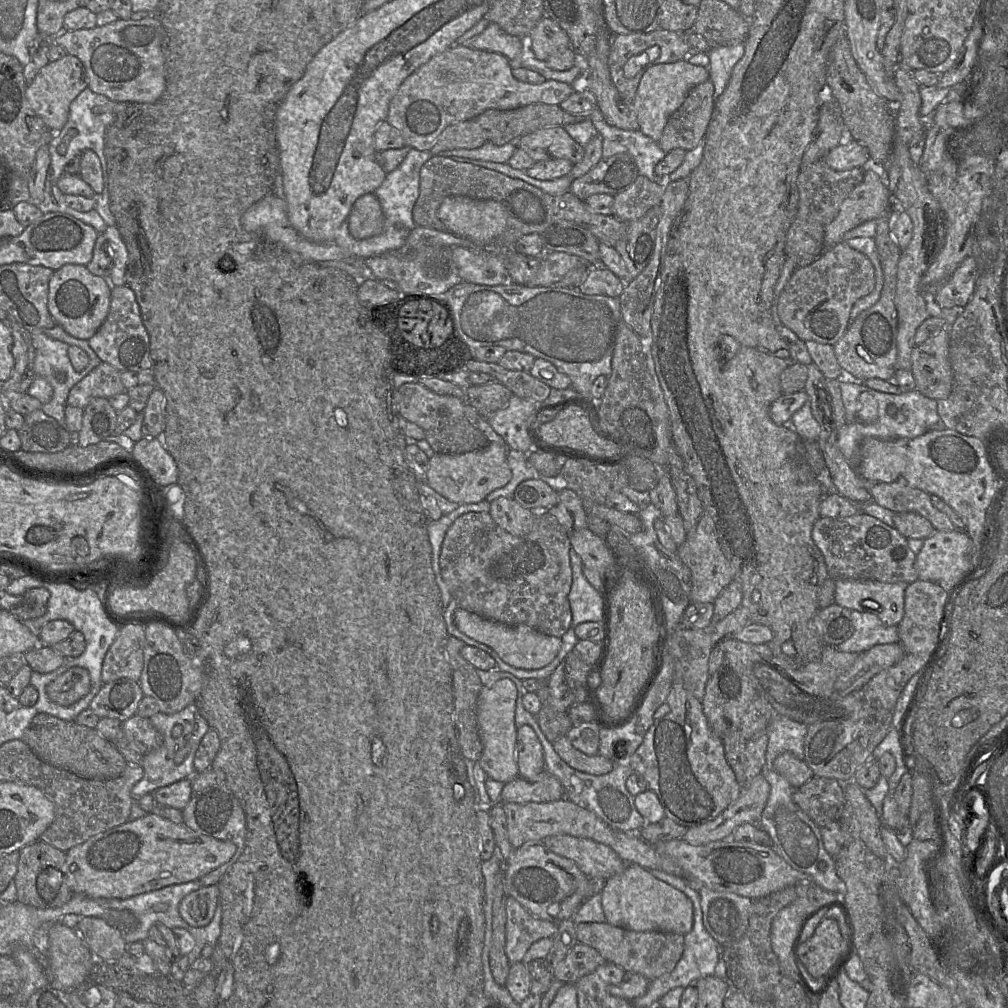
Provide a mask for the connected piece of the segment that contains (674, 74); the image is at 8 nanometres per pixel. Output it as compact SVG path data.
M685 60L650 67L645 71L632 100L632 108L636 112L641 132L658 143L668 119L683 104L690 90L709 79L707 68Z

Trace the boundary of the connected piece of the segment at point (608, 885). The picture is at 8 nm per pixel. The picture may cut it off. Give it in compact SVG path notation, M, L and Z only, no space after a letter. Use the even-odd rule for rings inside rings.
M628 864L623 872L606 880L602 890L602 907L606 922L627 930L685 935L693 927L692 901L680 890L636 864Z

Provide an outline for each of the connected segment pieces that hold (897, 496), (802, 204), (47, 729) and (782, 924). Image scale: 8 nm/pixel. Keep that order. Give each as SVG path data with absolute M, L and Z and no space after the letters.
M905 482L875 483L870 487L872 500L894 513L917 513L926 518L937 531L953 531L956 527L948 516L931 502L930 495Z
M825 158L811 165L803 165L797 179L799 191L798 213L787 233L786 257L796 257L797 268L813 263L824 252L824 232L837 216L840 206L850 192L862 182L866 167L836 171L830 168Z
M48 713L36 714L24 730L21 740L42 761L86 779L114 779L128 765L120 751L95 728L62 720Z
M813 881L800 882L795 885L796 898L787 906L782 908L772 920L770 929L770 942L773 952L776 954L782 972L792 979L800 982L806 993L816 999L807 989L803 982L800 964L796 960L795 948L798 938L806 921L821 907L836 901L840 896L815 884Z

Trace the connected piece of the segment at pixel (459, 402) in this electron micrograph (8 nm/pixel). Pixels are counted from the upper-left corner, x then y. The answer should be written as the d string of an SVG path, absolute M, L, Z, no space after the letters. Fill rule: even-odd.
M405 383L394 392L395 411L425 432L425 439L436 453L461 454L485 448L490 443L486 435L465 416L465 399L440 395L420 383Z

